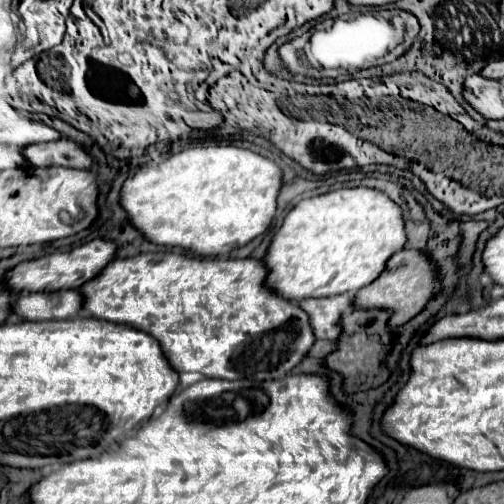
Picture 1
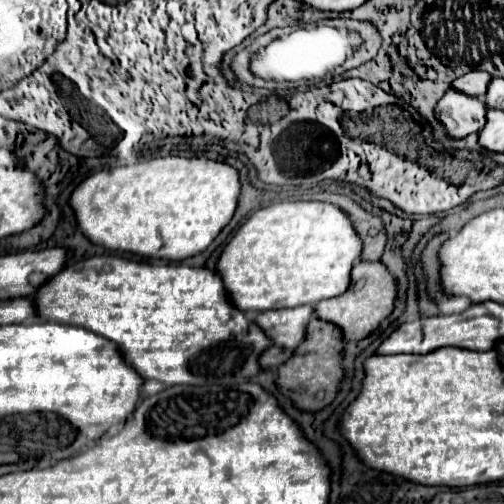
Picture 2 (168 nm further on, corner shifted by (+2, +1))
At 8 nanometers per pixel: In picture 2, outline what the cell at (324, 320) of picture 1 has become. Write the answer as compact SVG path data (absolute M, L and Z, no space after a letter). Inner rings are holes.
M311 304L295 308L265 310L257 314L257 324L275 340L277 346L297 348L305 338L305 322L315 314Z

